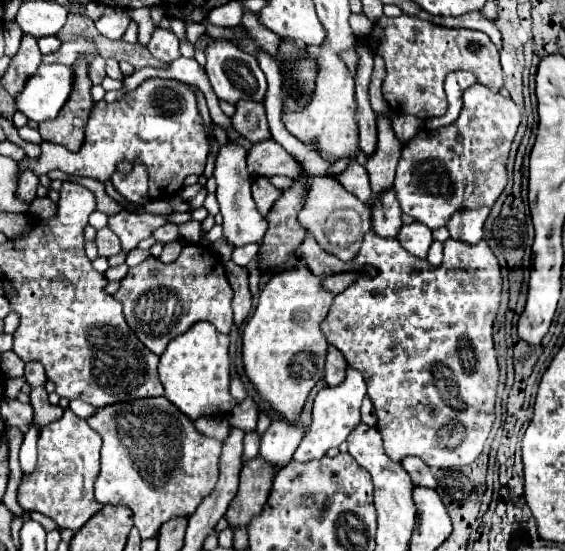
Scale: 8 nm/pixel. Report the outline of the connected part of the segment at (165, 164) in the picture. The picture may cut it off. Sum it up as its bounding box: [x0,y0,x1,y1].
[18,78,208,198]

